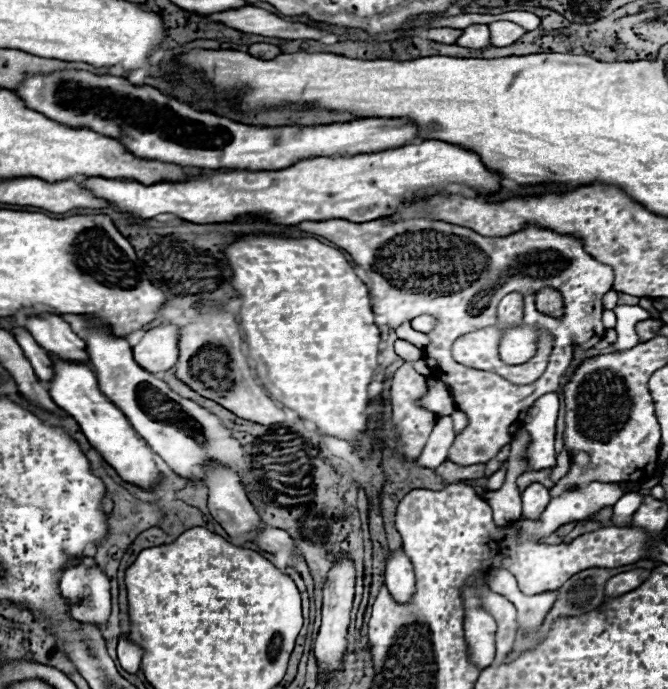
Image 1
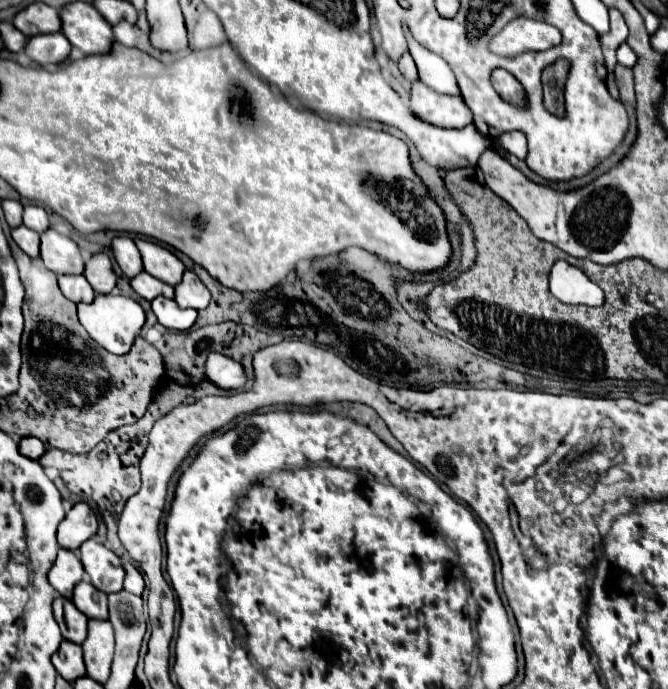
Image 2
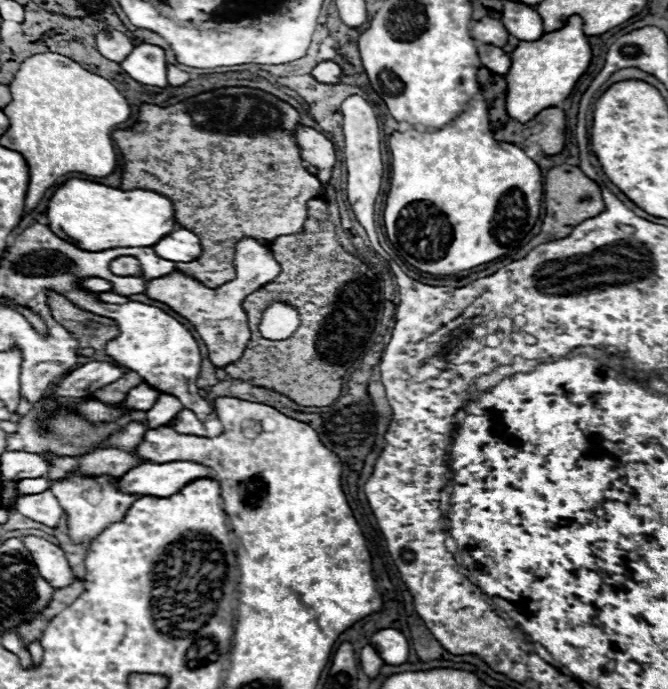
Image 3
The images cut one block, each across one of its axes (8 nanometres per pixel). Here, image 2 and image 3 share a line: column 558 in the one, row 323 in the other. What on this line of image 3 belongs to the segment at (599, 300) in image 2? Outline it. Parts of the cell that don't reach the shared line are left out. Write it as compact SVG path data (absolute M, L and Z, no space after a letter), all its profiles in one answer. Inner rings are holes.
M274 302L272 312L264 312L264 318L260 322L260 332L268 340L282 340L290 338L298 326L300 326L298 310L284 302Z

